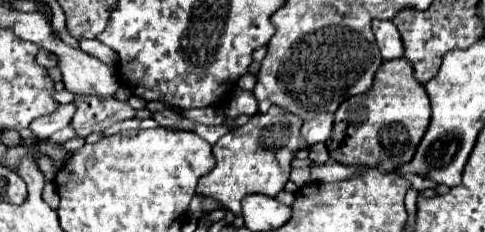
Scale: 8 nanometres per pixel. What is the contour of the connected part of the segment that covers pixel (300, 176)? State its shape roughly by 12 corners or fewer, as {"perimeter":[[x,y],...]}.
{"perimeter":[[292,169],[289,179],[298,187],[310,183],[310,169]]}

